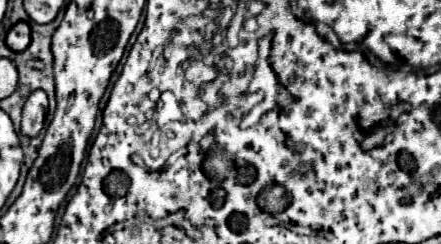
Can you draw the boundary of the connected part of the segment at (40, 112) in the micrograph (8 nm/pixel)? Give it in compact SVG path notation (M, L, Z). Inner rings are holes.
M35 90L29 94L27 104L23 108L23 122L21 122L21 132L25 136L35 138L45 122L45 112L47 112L47 96L43 90Z

